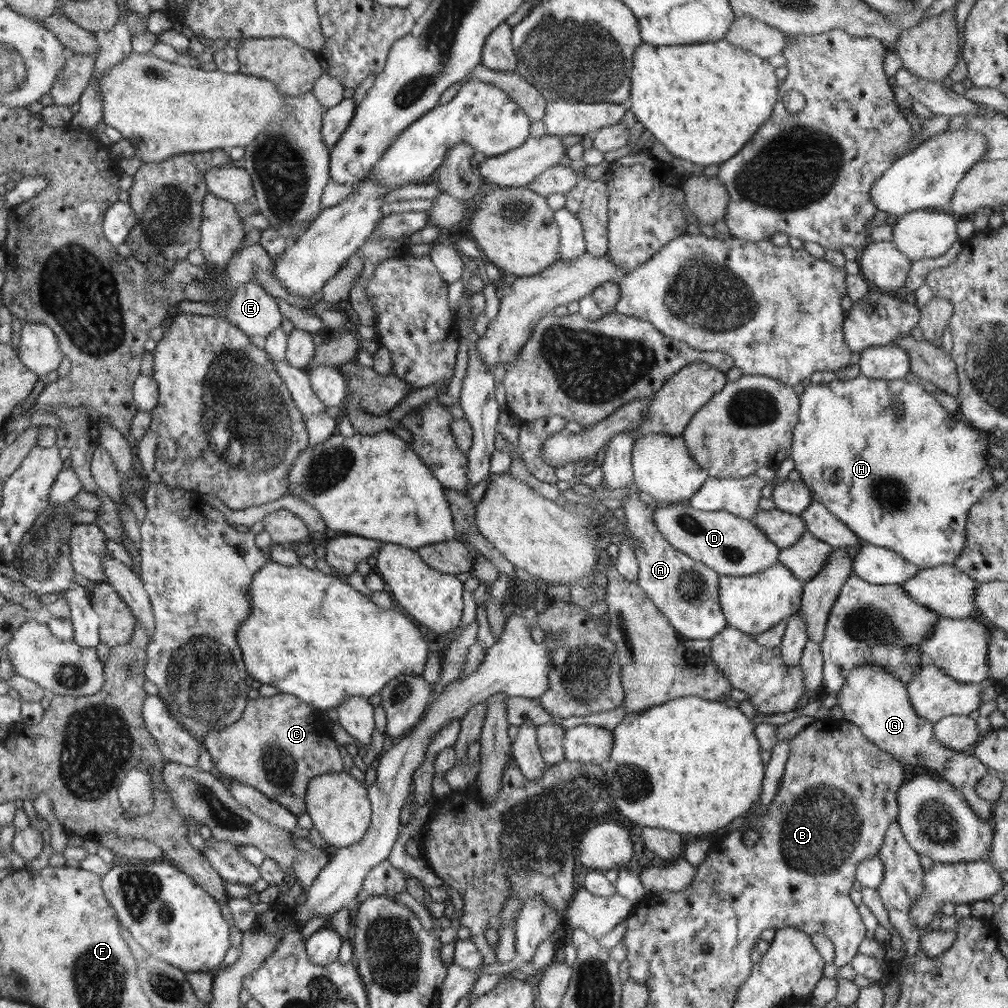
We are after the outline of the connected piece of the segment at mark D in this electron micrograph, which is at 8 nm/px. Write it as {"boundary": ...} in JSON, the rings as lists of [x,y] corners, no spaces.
{"boundary":[[[683,501],[659,505],[652,513],[656,527],[668,543],[714,569],[721,576],[756,575],[778,563],[781,548],[768,539],[752,519],[745,519],[728,511],[698,510]]]}

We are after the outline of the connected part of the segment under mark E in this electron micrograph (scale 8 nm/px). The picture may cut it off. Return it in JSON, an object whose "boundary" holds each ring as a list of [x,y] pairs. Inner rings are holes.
{"boundary":[[[248,282],[244,286],[240,286],[238,290],[234,291],[234,295],[229,298],[229,301],[222,308],[218,305],[210,305],[207,302],[192,302],[181,301],[172,308],[175,314],[198,314],[198,316],[212,316],[212,317],[225,317],[231,324],[238,326],[248,337],[252,338],[254,342],[261,342],[275,329],[281,328],[282,317],[279,307],[277,306],[276,299],[268,295],[258,282]]]}

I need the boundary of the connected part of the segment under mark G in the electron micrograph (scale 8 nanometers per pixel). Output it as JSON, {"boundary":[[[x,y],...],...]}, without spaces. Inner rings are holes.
{"boundary":[[[864,664],[850,670],[846,676],[846,684],[836,693],[836,705],[842,708],[843,718],[853,722],[880,750],[884,750],[899,760],[904,766],[918,766],[934,770],[938,776],[944,778],[966,798],[974,813],[981,820],[992,820],[993,803],[981,798],[976,793],[976,784],[987,776],[988,767],[976,759],[970,752],[961,752],[950,749],[934,736],[934,723],[918,716],[916,709],[910,703],[906,685],[894,678],[888,670]]]}

